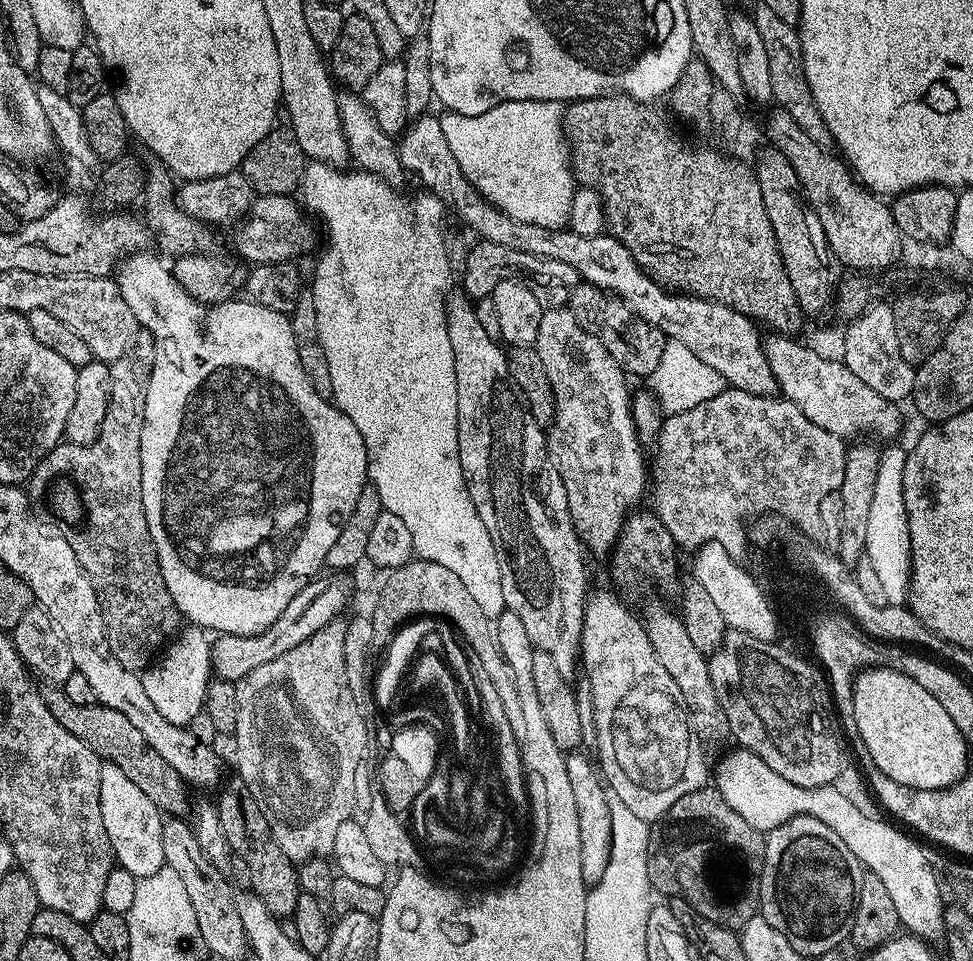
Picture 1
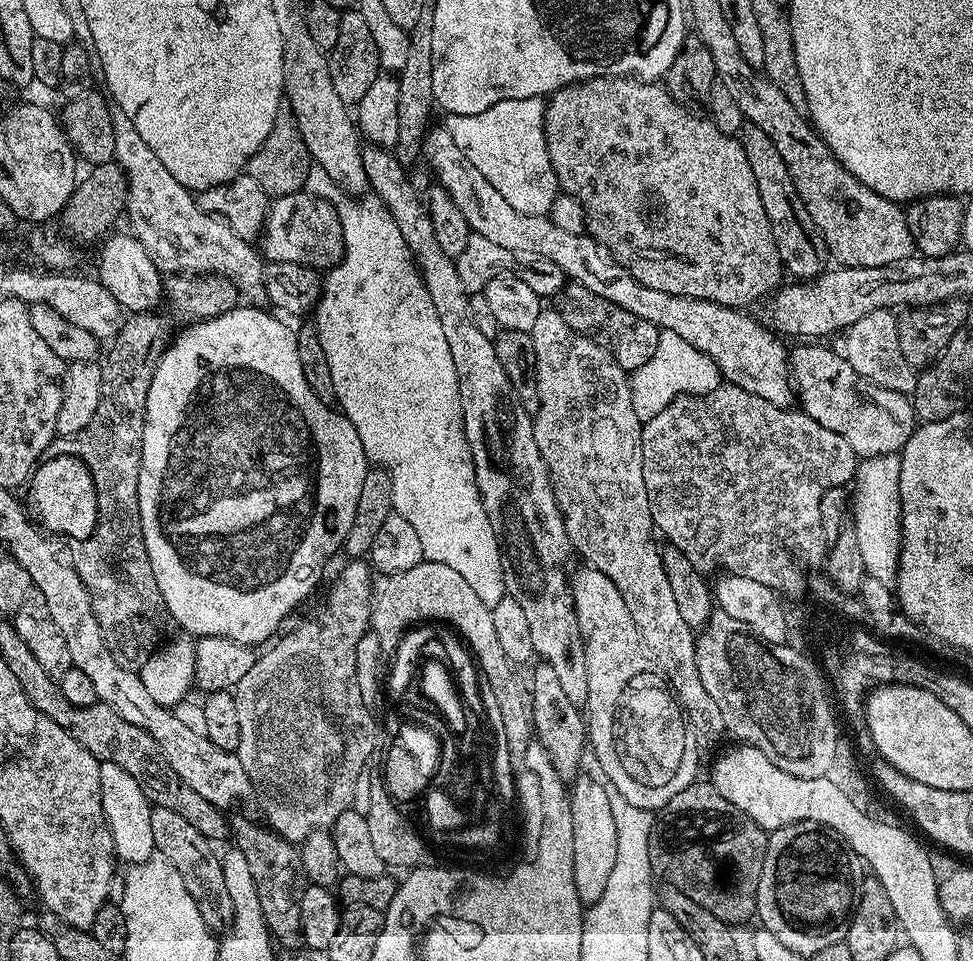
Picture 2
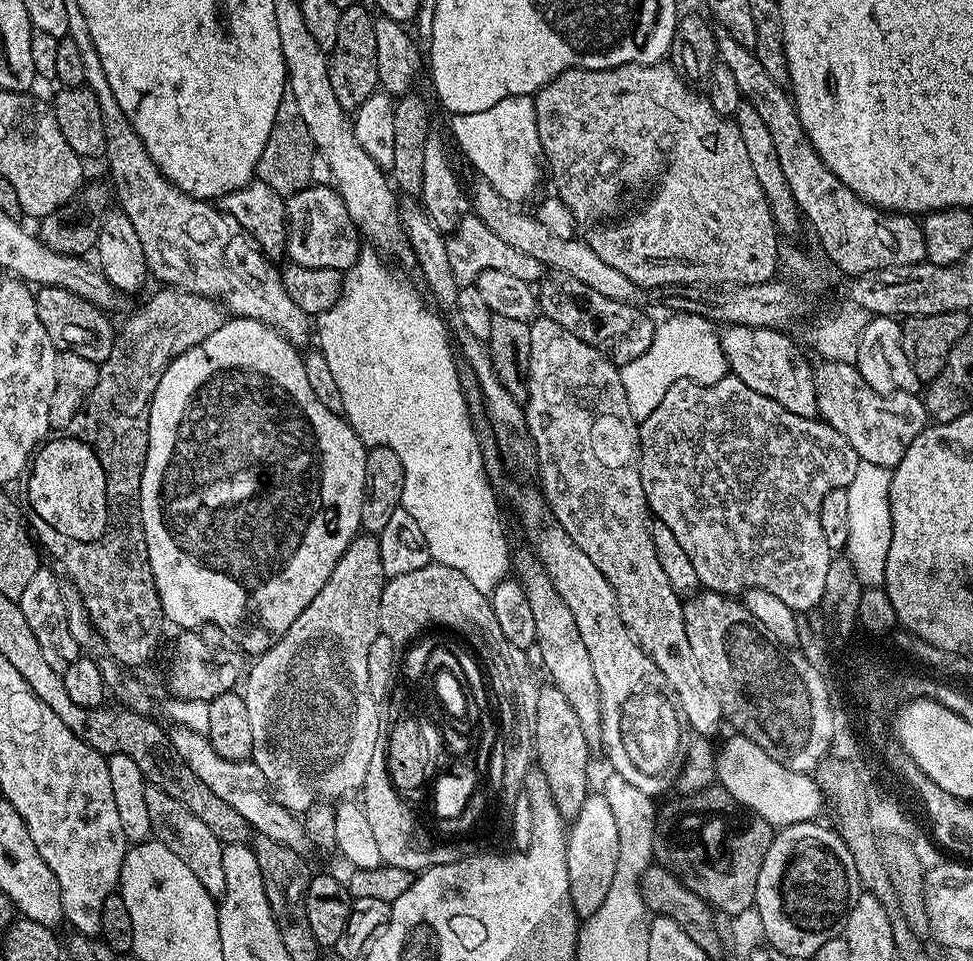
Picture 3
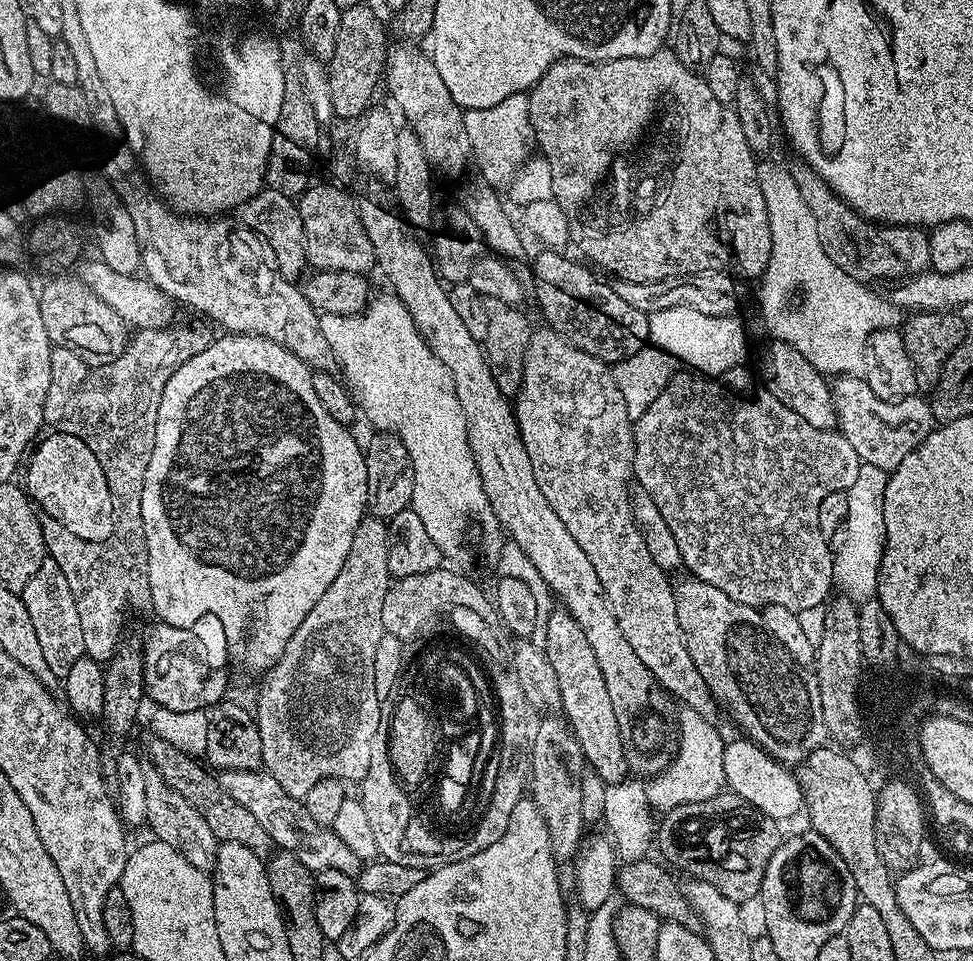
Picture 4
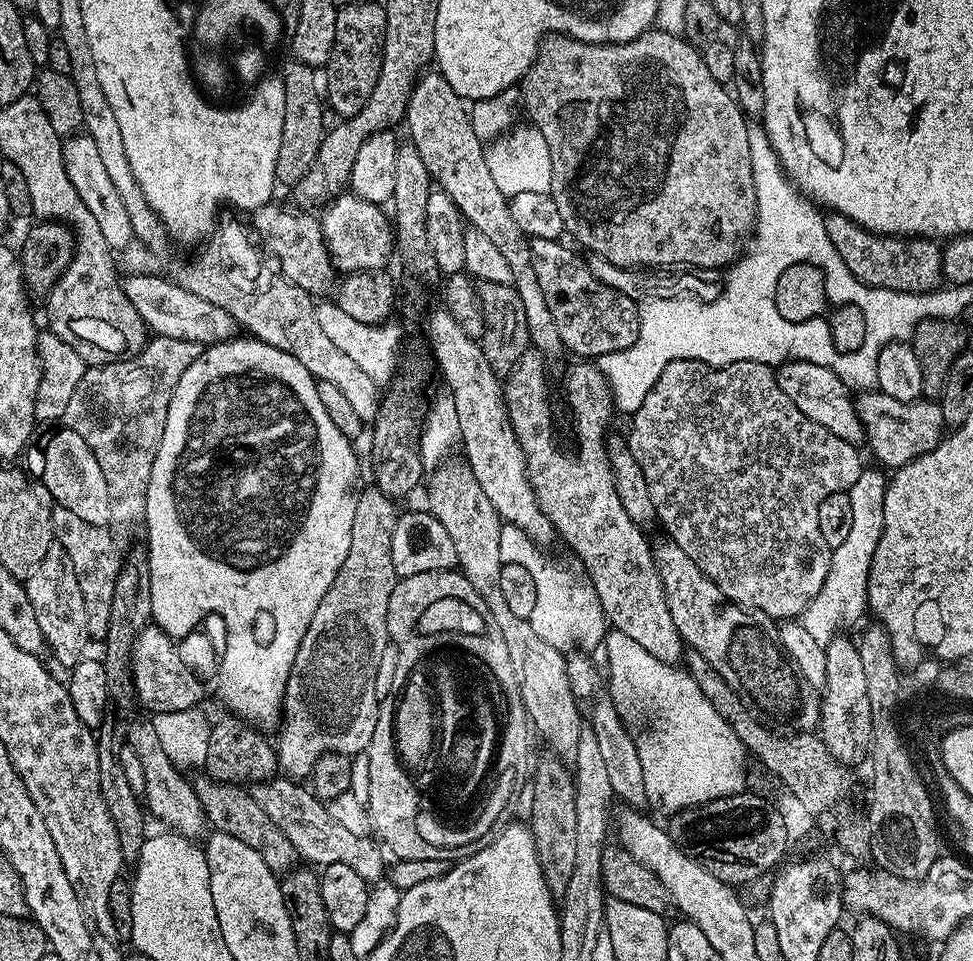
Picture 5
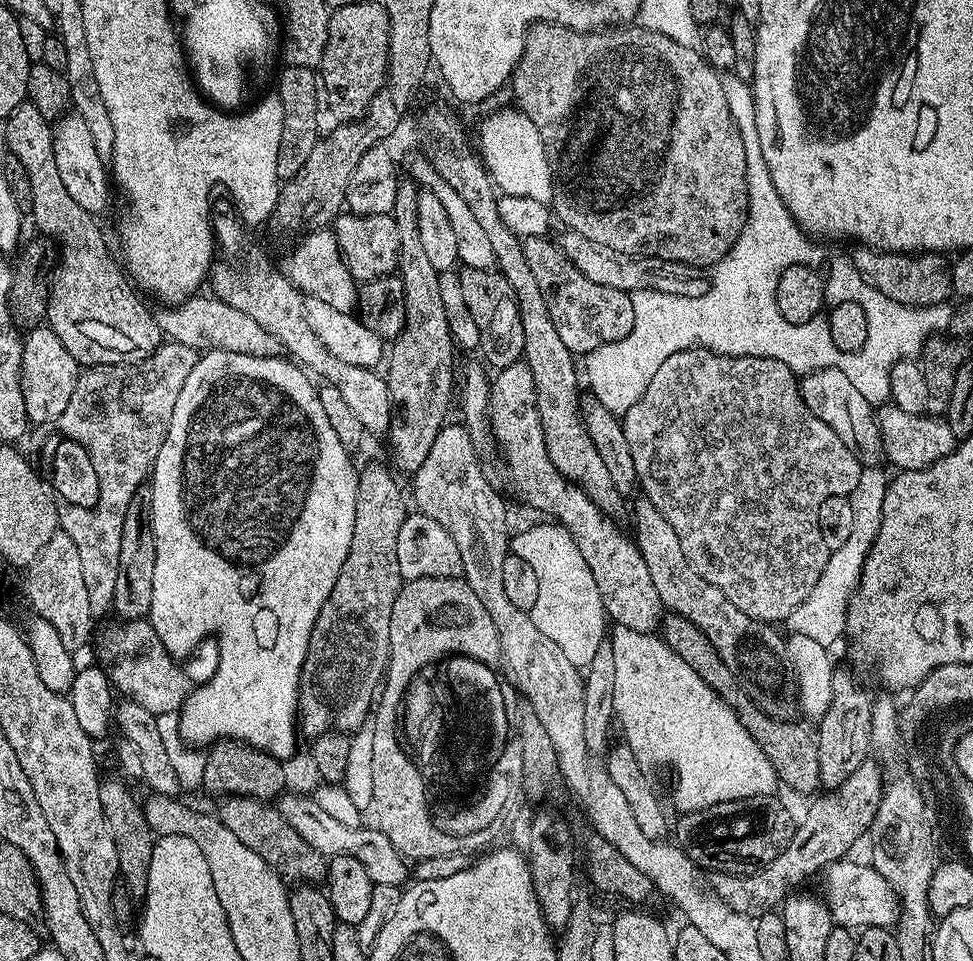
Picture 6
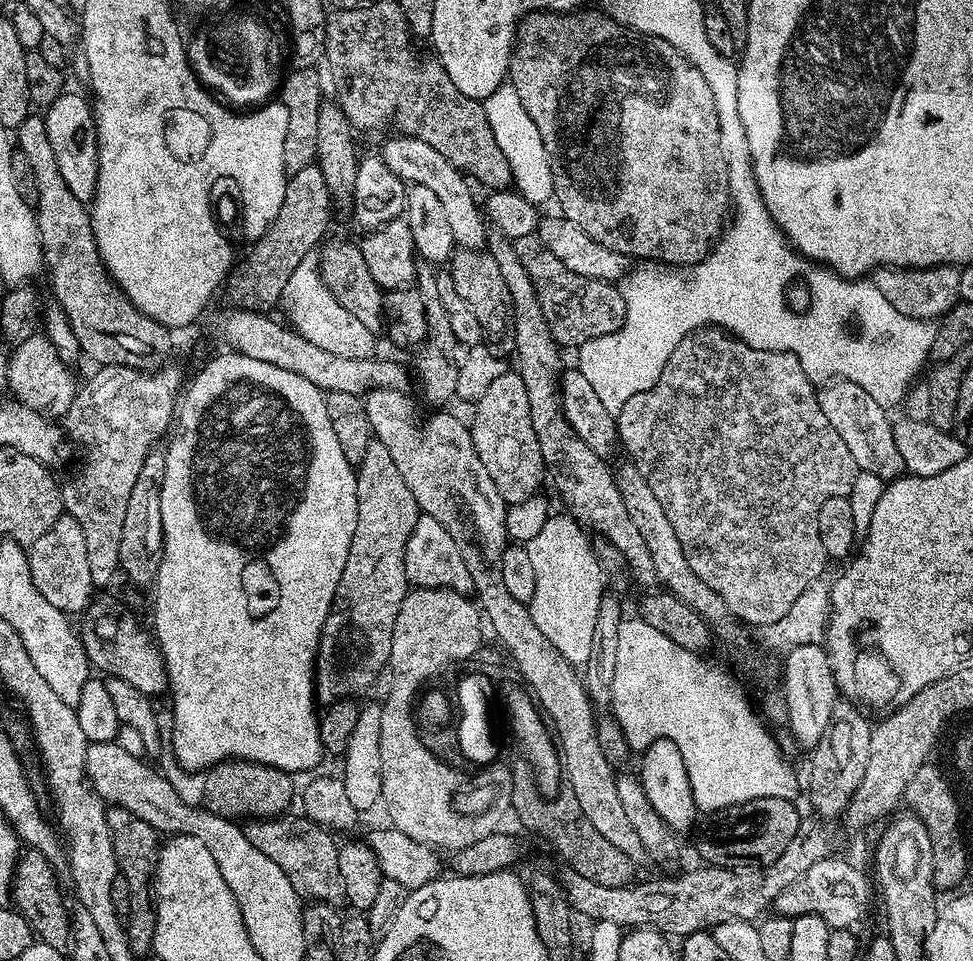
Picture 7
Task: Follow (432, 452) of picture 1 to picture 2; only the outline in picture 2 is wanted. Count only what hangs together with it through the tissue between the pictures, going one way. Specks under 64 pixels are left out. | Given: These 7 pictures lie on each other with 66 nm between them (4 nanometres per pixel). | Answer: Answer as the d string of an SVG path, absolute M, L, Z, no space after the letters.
M313 163L308 169L307 191L329 200L336 206L336 213L342 222L342 234L344 235L344 256L339 264L332 265L327 269L322 280L322 291L320 303L314 309L314 327L318 338L322 342L322 350L326 350L326 362L330 362L330 378L334 378L334 390L336 391L335 403L344 417L358 430L358 438L362 438L362 450L366 454L369 465L383 468L390 478L392 487L392 510L395 515L406 518L410 526L414 526L418 538L422 541L422 554L425 560L430 562L442 562L455 570L464 581L474 589L486 607L492 609L502 602L505 596L504 591L504 558L500 551L500 537L497 536L486 510L482 506L480 491L476 485L476 475L472 465L472 452L468 449L468 443L464 437L464 411L460 401L460 387L458 386L458 374L454 366L454 357L450 354L450 346L446 342L442 331L442 321L438 313L434 311L434 302L430 302L430 290L426 290L424 278L412 258L412 251L409 250L402 238L402 230L398 230L398 222L390 214L390 210L382 203L379 196L375 194L364 194L357 198L352 194L345 194L334 181L328 178L326 170L322 166Z

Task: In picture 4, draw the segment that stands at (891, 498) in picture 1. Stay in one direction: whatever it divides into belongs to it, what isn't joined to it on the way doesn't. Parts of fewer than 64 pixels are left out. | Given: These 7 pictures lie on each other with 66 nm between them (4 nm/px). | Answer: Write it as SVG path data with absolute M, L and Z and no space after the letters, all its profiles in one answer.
M861 463L858 479L847 490L850 518L846 522L846 542L834 552L834 584L851 600L863 602L876 596L880 563L884 553L886 522L884 521L884 491L889 473L878 466Z

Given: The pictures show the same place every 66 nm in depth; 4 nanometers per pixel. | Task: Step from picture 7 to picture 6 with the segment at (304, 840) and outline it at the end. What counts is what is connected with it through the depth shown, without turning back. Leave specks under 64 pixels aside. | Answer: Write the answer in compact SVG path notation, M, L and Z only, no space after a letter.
M230 796L221 799L219 804L219 818L230 830L234 830L234 834L238 834L238 842L254 850L254 854L263 858L285 881L316 884L327 877L329 857L307 844L302 834L298 834L298 830L294 830L294 826L290 826L290 822L286 822L271 803L249 796Z

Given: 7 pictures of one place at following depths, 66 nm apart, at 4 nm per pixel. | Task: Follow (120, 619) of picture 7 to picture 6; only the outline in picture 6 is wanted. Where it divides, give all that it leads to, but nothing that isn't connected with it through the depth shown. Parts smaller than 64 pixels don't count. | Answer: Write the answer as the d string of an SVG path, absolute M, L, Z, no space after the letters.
M141 618L116 624L101 632L99 629L94 640L99 667L108 673L113 689L121 697L138 702L138 706L150 710L150 714L158 718L165 718L171 712L172 715L179 713L190 691L188 676L176 665L179 664L177 657L171 656L166 646L162 646L162 638L154 634L152 621Z

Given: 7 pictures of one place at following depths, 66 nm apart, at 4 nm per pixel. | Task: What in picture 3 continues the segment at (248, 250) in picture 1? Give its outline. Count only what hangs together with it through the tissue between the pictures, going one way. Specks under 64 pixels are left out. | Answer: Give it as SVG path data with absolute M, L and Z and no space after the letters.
M313 183L287 197L284 215L288 225L286 256L291 263L307 268L333 268L341 274L356 264L362 233L350 218L342 198L327 183Z

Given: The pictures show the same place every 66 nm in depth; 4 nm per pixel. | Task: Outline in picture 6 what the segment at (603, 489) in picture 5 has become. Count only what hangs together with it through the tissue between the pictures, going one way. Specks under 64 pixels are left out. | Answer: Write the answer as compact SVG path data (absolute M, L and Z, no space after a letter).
M518 359L510 366L499 369L490 380L490 398L488 399L488 426L492 430L495 447L500 447L504 455L504 464L508 467L508 484L516 491L520 500L525 500L532 508L545 512L545 517L560 524L573 536L578 551L586 560L590 573L594 574L595 585L601 595L607 619L613 625L621 624L639 632L655 633L662 624L662 605L658 598L658 590L654 590L654 581L650 579L650 570L638 550L635 539L627 531L623 532L615 524L611 515L600 511L600 507L577 486L569 484L566 477L558 474L554 462L550 462L550 454L546 454L546 442L542 434L542 422L538 418L534 378L523 359Z

